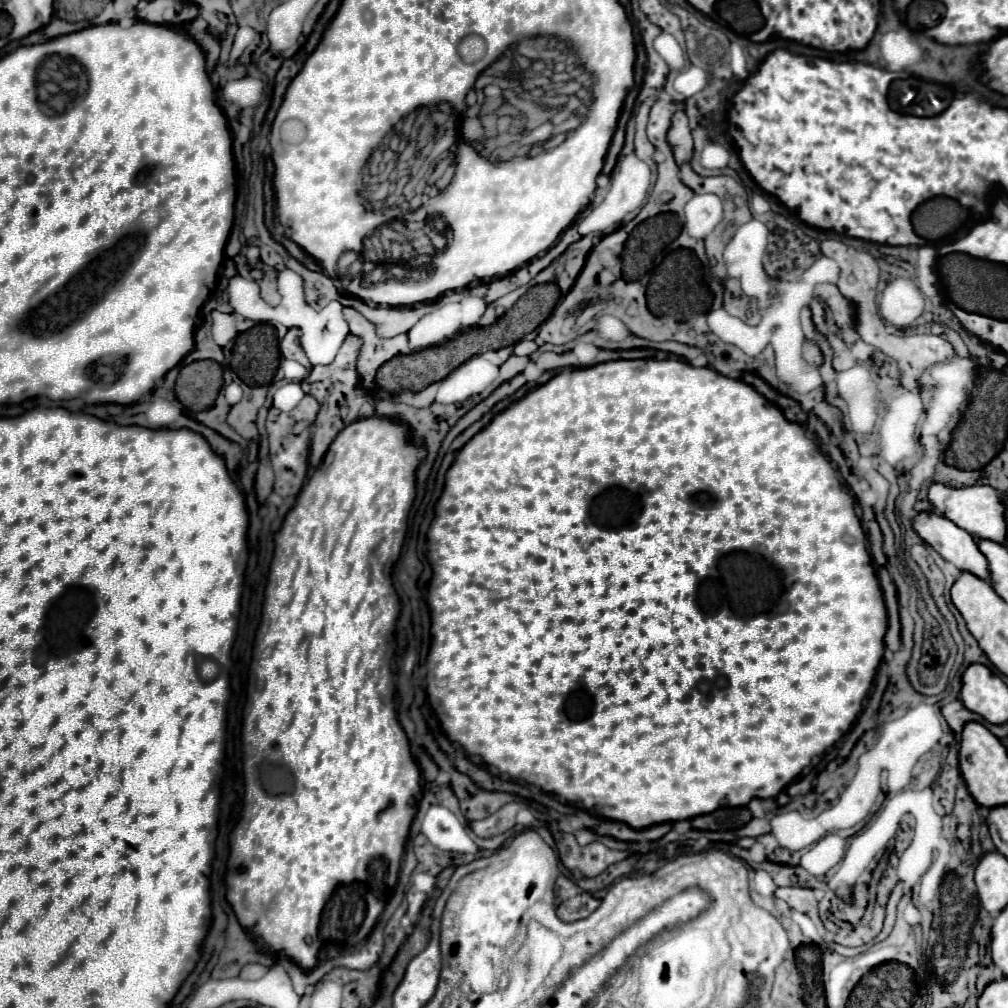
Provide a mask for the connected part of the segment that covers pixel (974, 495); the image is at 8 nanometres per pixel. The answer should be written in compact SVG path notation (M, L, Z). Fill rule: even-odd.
M931 484L929 502L945 518L955 522L959 528L967 530L971 536L991 542L1005 542L1007 524L1005 524L1005 504L991 486L967 486L967 488L949 488L945 484Z

